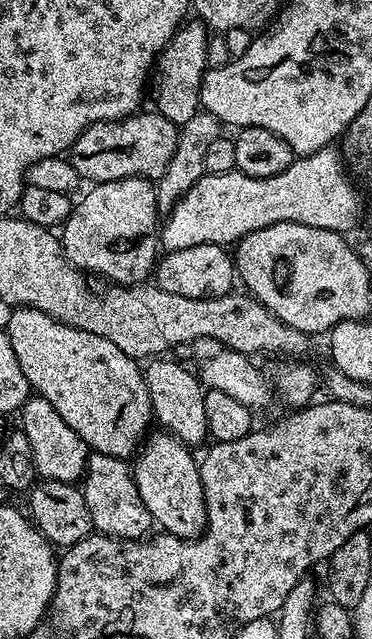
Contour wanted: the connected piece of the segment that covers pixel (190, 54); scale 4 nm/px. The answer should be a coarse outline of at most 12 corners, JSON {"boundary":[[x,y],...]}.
{"boundary":[[185,20],[156,58],[155,112],[182,126],[201,112],[210,30]]}

